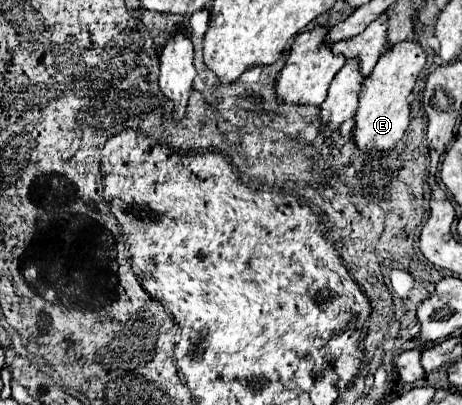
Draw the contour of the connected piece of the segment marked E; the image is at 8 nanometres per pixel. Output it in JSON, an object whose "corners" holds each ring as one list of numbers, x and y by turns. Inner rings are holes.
{"corners":[[401,42,389,48,379,62,375,64,371,76,363,82,359,90,359,104,355,110,355,126,353,126,353,142,361,152,369,152,373,148,389,152,397,146,409,126,409,102,407,96,413,92,415,80,425,64,427,56,417,42]]}

